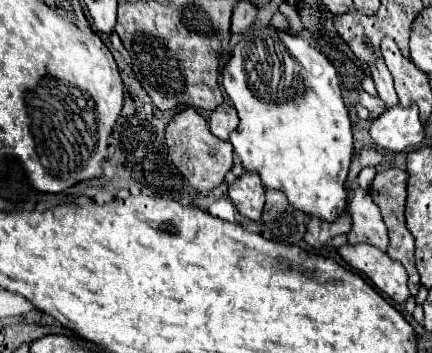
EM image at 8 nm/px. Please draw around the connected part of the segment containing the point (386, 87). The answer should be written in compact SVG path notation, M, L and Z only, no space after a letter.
M380 59L376 61L374 65L370 65L370 71L372 71L372 79L376 83L376 89L378 89L378 95L380 99L386 103L386 107L394 107L398 105L398 95L394 91L394 83L392 83L392 75L386 67L386 63Z

